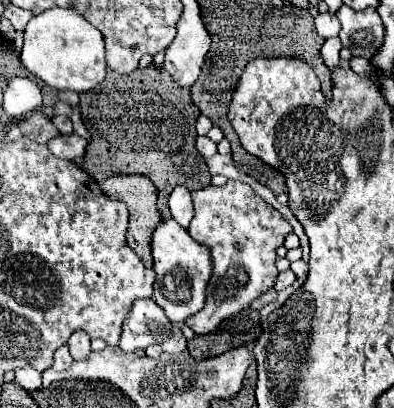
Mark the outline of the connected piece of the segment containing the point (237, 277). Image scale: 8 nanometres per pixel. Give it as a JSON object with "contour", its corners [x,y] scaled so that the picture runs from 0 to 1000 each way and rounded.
{"contour":[[[579,444],[569,458],[543,458],[528,453],[518,463],[487,468],[487,498],[492,498],[492,537],[482,542],[477,571],[492,591],[523,600],[538,625],[538,679],[523,703],[523,748],[487,777],[472,782],[472,797],[497,816],[497,821],[523,821],[543,811],[569,782],[589,777],[594,767],[609,767],[635,752],[645,733],[655,733],[665,718],[695,703],[695,684],[706,679],[701,659],[701,610],[721,596],[726,576],[741,571],[736,547],[695,512],[685,507],[670,488],[660,488],[635,453],[614,444]]]}

